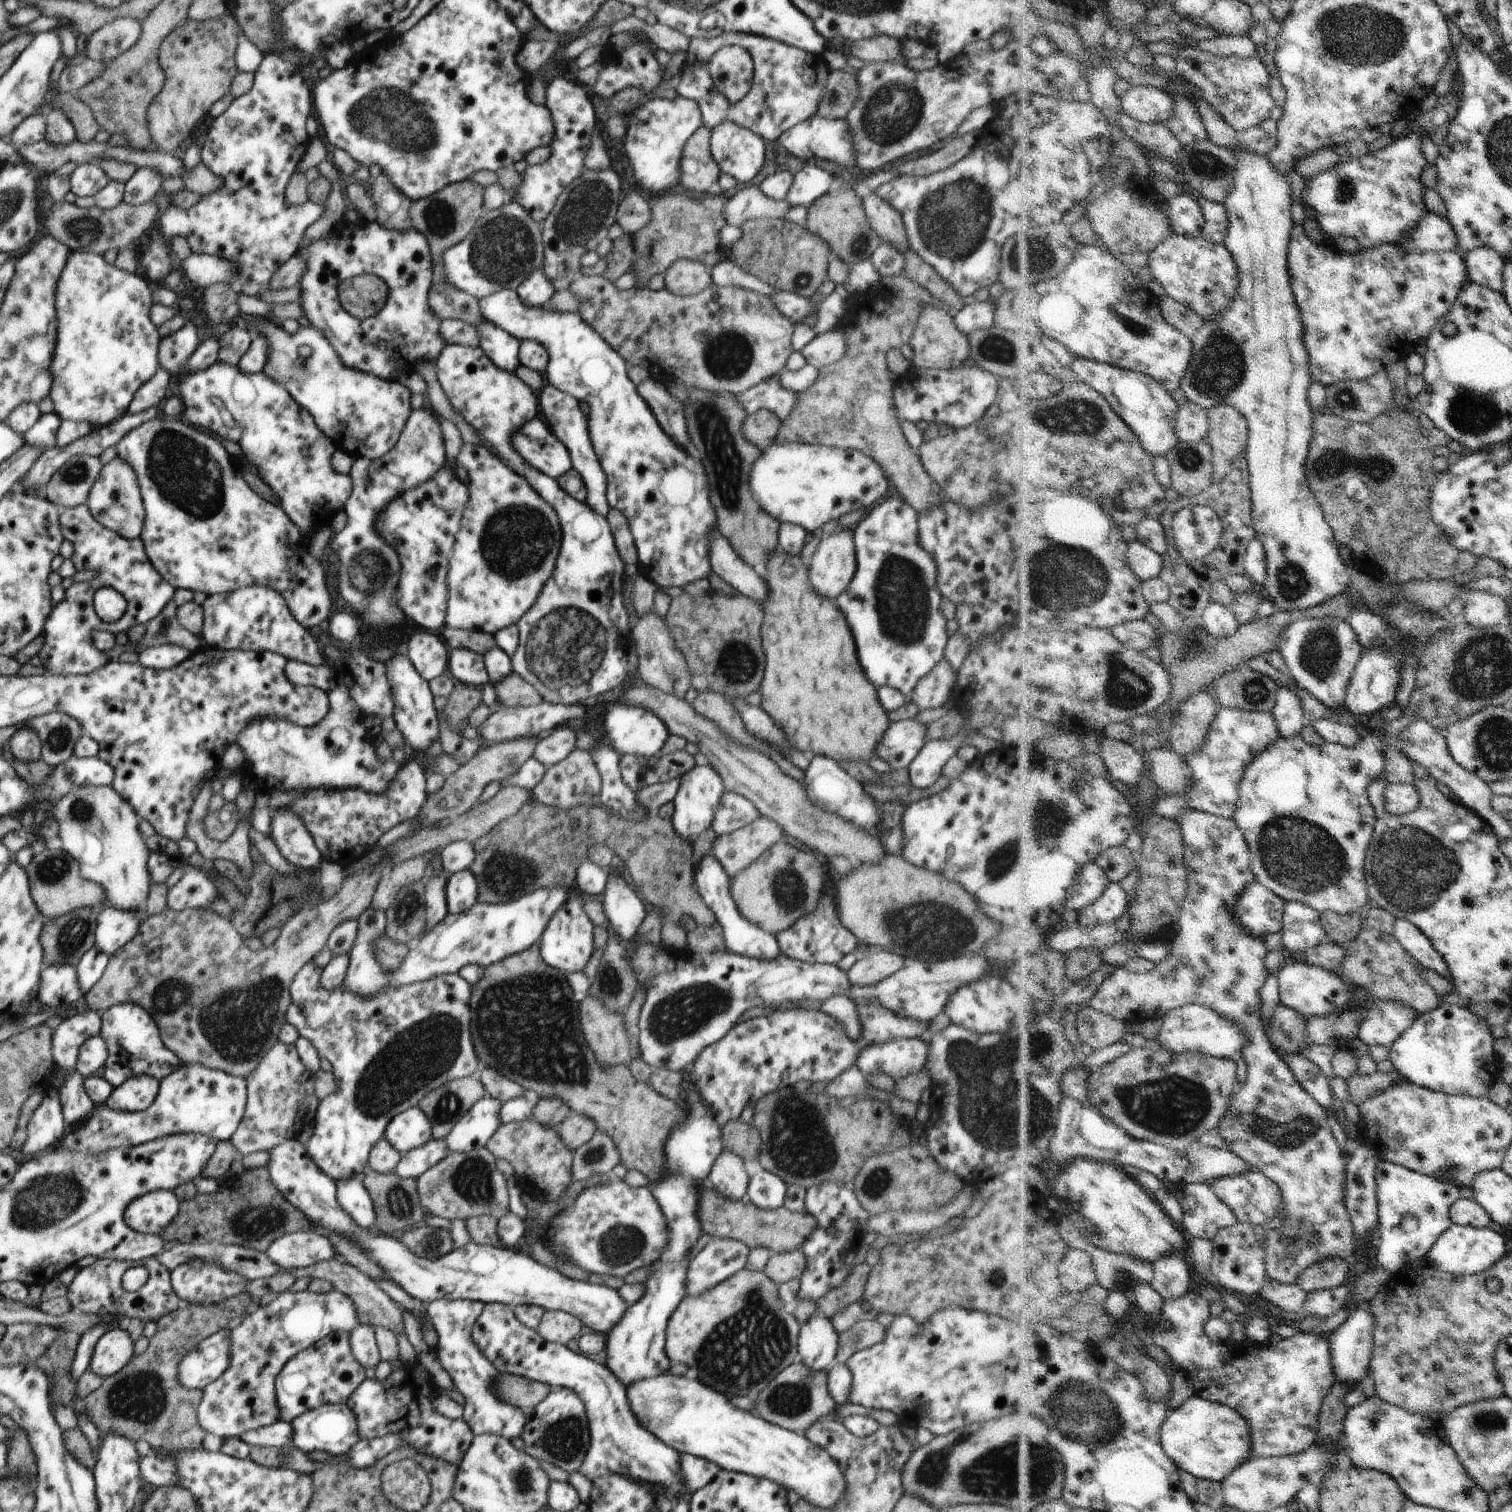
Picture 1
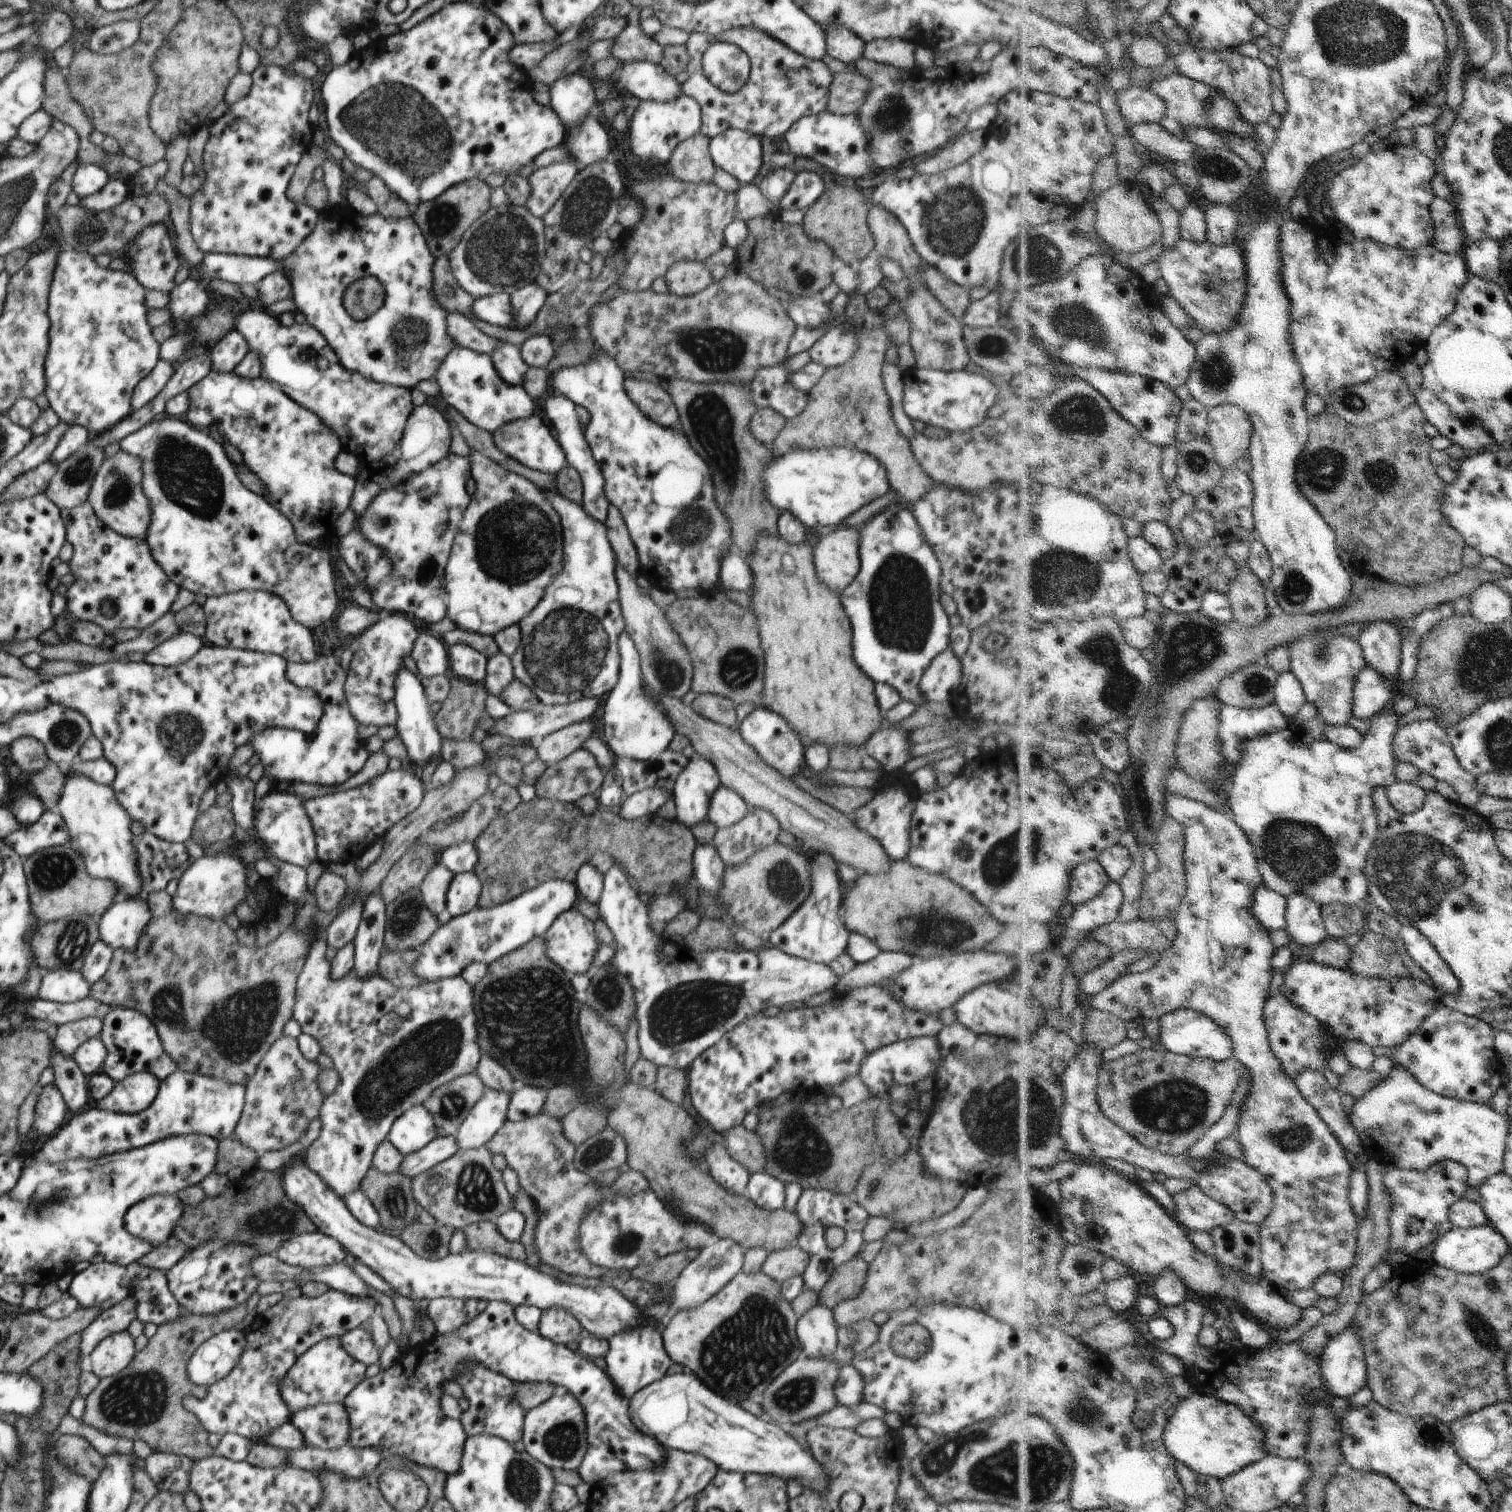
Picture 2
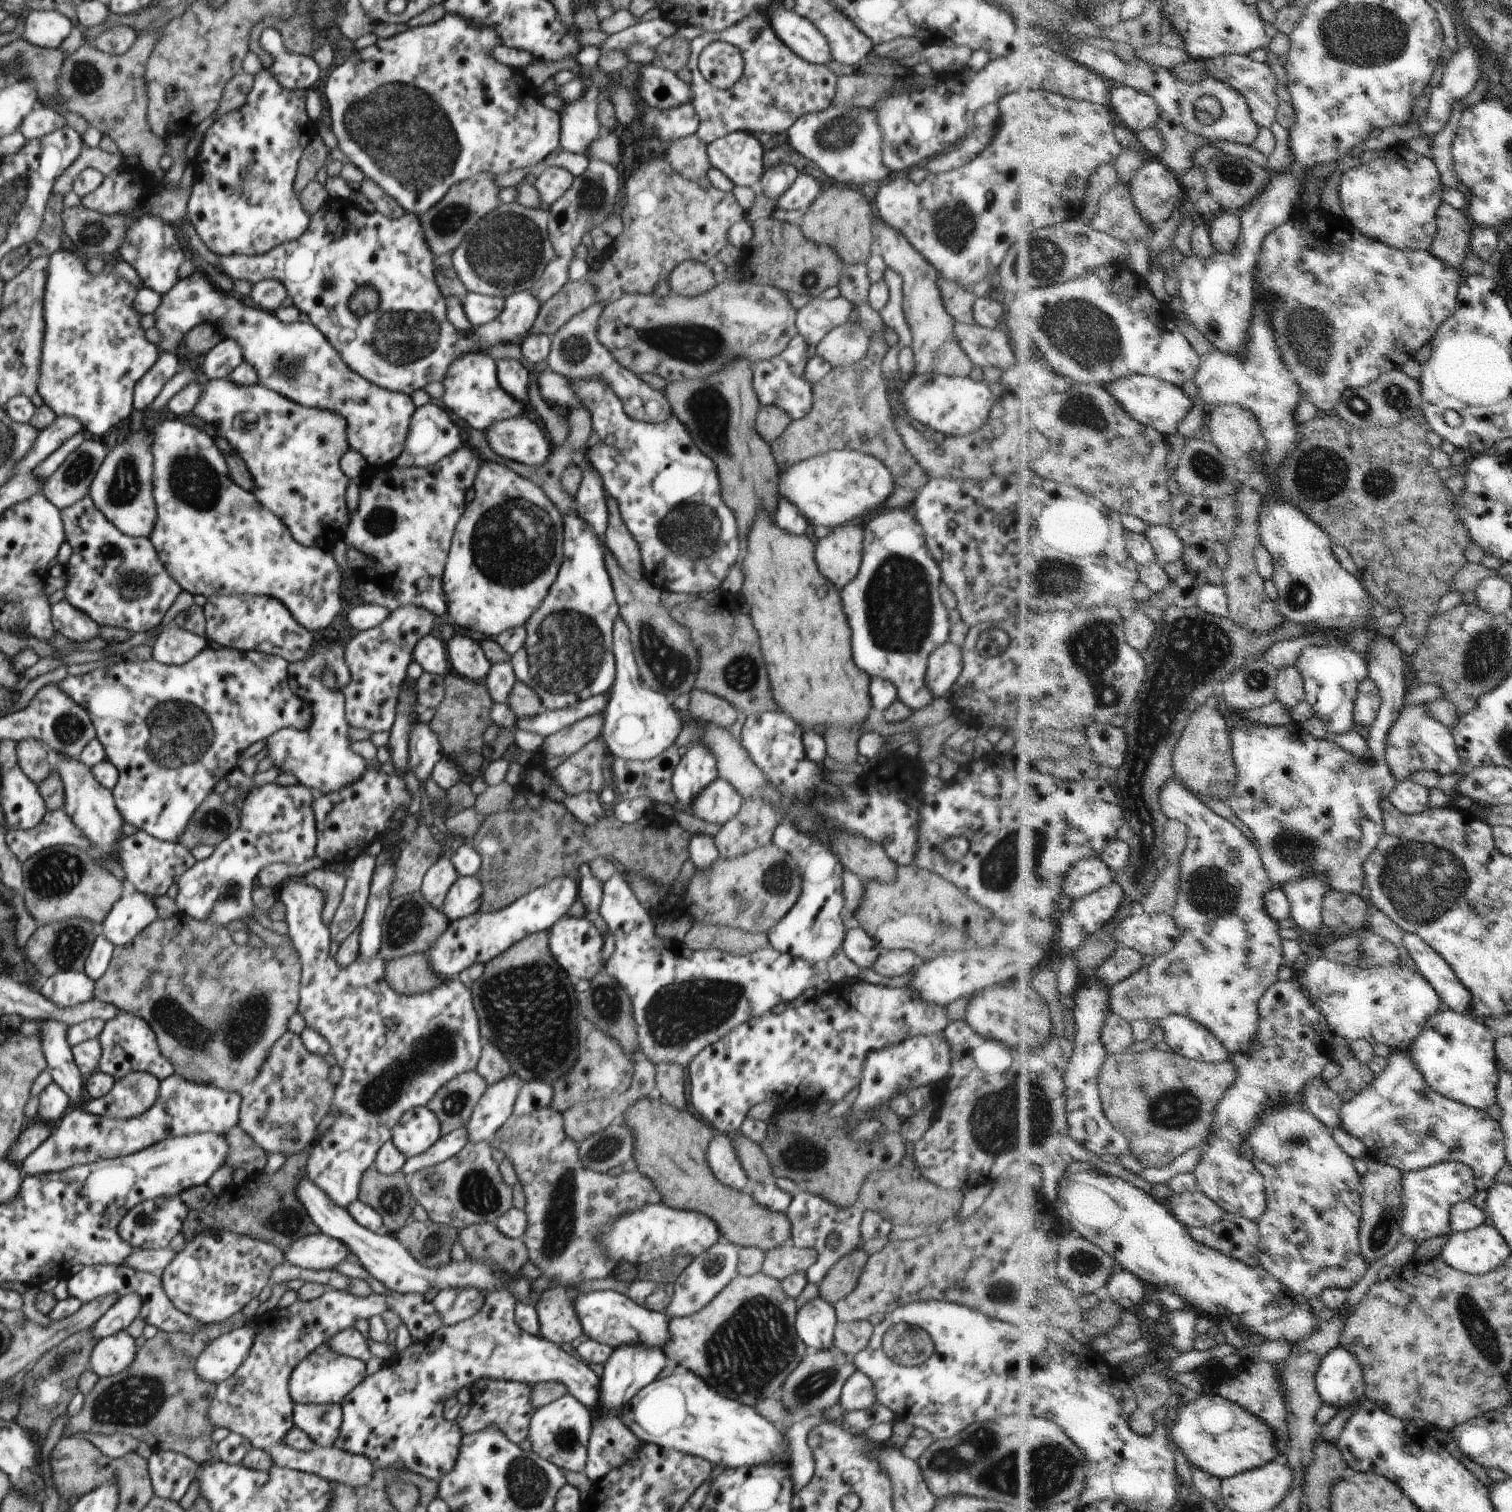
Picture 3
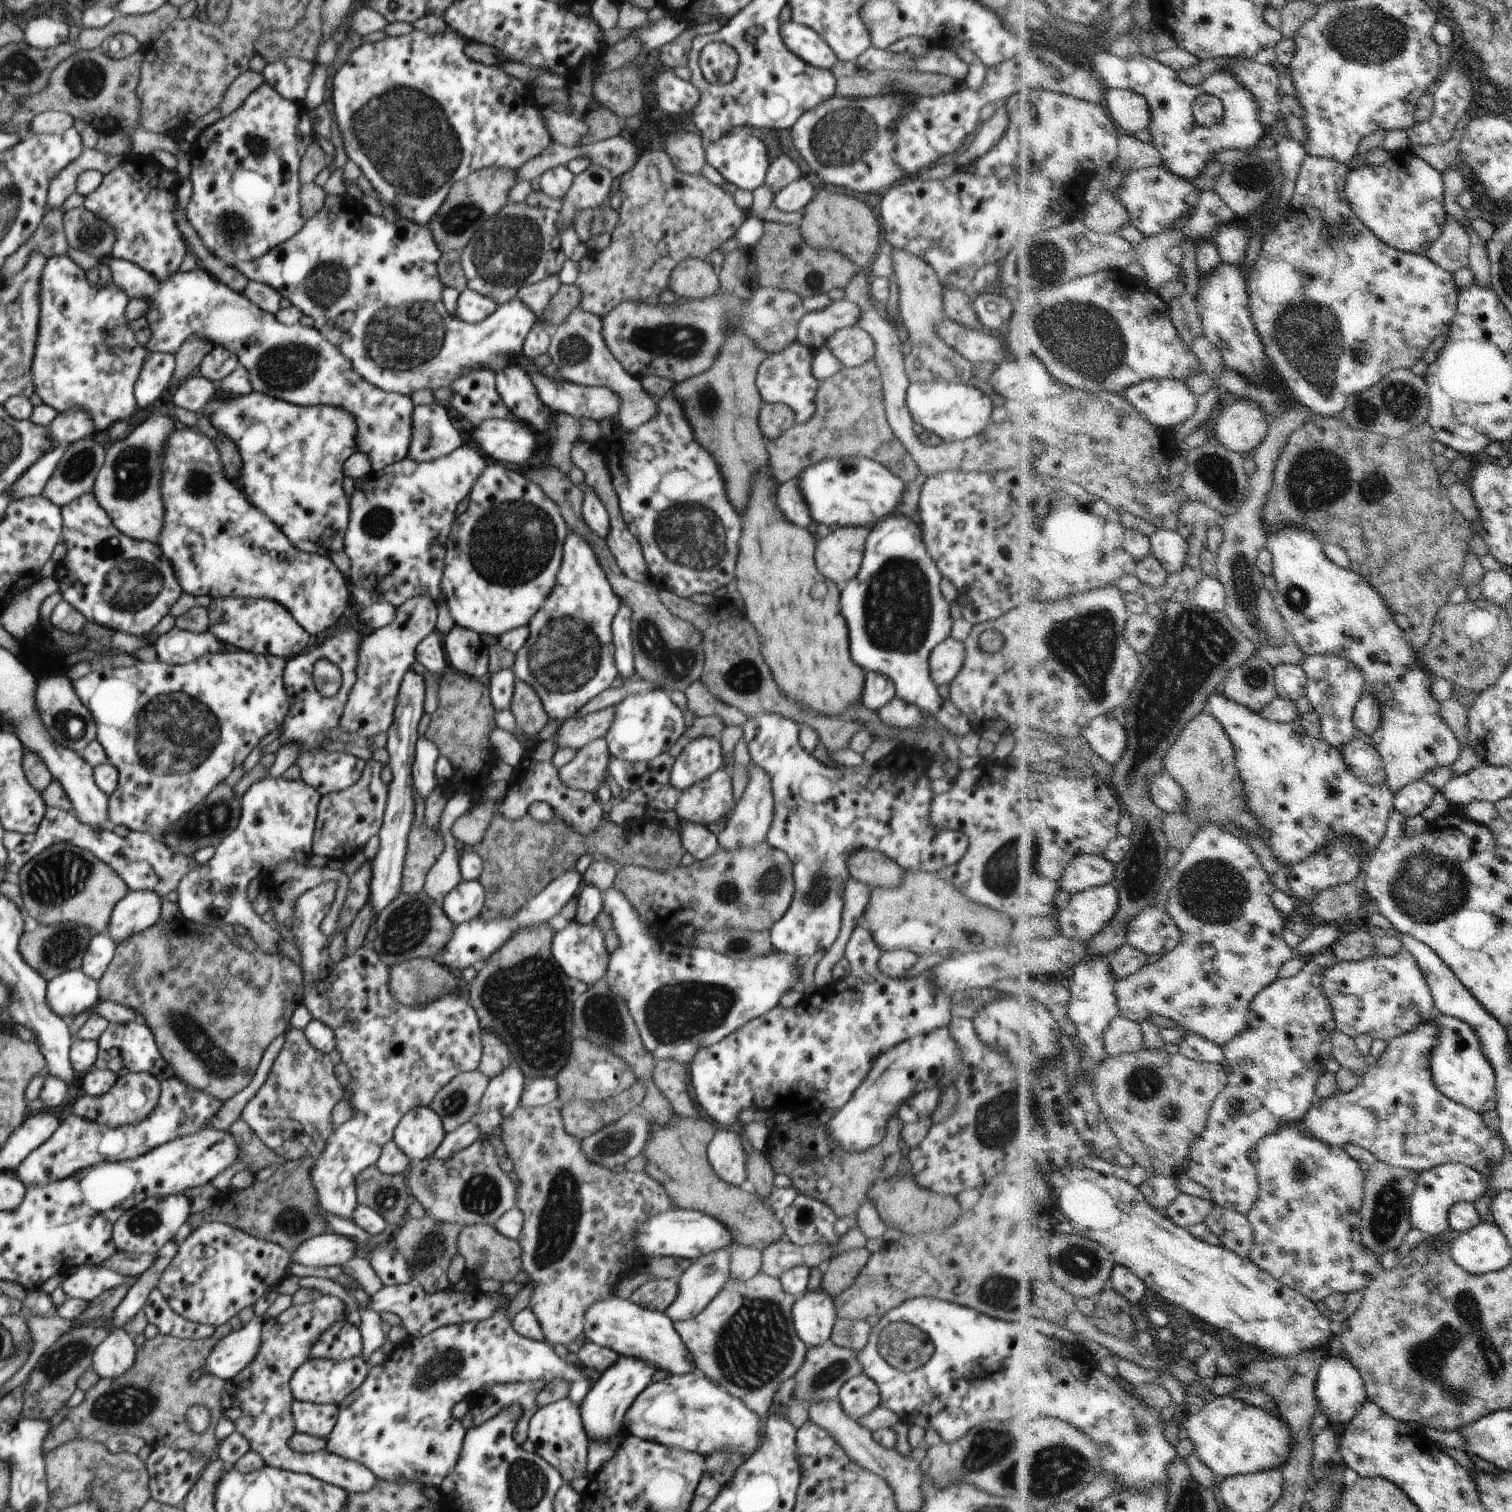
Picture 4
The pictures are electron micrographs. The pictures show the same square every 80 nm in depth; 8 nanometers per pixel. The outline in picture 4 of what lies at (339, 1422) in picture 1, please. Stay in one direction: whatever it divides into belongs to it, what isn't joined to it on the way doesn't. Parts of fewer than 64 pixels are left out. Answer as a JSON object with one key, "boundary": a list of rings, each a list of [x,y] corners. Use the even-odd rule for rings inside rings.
{"boundary":[[[294,1399],[291,1404],[295,1430],[320,1438],[328,1438],[337,1423],[339,1405],[316,1404]]]}

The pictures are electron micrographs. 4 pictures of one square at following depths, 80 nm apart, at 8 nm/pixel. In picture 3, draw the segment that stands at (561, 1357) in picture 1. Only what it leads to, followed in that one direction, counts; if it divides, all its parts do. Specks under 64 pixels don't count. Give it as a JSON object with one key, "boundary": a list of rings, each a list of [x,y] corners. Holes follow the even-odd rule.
{"boundary":[[[508,1289],[488,1293],[486,1302],[476,1314],[453,1325],[442,1325],[425,1339],[414,1341],[404,1350],[396,1351],[383,1363],[380,1370],[367,1375],[339,1402],[342,1407],[342,1422],[333,1447],[353,1455],[366,1456],[375,1470],[409,1471],[431,1481],[439,1481],[454,1468],[464,1435],[457,1421],[449,1421],[445,1417],[445,1402],[456,1397],[459,1389],[470,1390],[483,1379],[518,1381],[531,1386],[542,1381],[554,1381],[565,1384],[568,1394],[589,1408],[594,1416],[585,1464],[588,1478],[593,1483],[597,1482],[608,1471],[617,1469],[625,1460],[632,1460],[646,1443],[642,1444],[639,1438],[626,1428],[619,1416],[607,1416],[604,1419],[595,1416],[598,1391],[601,1391],[599,1377],[575,1353],[566,1353],[559,1345],[541,1335],[534,1336],[524,1332],[515,1321],[516,1305],[516,1298]]]}

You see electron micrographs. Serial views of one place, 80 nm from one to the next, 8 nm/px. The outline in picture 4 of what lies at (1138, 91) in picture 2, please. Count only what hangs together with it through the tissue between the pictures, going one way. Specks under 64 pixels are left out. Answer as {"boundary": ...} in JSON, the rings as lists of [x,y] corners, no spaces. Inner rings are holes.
{"boundary":[[[1108,87],[1106,93],[1108,112],[1124,133],[1137,135],[1153,123],[1152,105],[1142,93],[1120,87]]]}

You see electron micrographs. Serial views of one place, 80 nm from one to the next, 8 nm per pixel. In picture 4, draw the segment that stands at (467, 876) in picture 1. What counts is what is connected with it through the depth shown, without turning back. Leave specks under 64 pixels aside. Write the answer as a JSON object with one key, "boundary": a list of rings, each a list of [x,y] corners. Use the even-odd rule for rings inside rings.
{"boundary":[[[460,881],[442,902],[443,911],[454,926],[469,922],[481,913],[485,890],[480,881]]]}

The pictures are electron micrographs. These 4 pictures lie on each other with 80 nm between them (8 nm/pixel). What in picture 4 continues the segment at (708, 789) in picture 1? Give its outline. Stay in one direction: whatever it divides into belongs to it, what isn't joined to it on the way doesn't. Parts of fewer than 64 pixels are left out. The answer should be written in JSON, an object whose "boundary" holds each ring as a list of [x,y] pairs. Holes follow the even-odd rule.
{"boundary":[[[717,737],[692,739],[675,759],[670,782],[678,792],[689,789],[696,781],[723,767],[722,747]]]}

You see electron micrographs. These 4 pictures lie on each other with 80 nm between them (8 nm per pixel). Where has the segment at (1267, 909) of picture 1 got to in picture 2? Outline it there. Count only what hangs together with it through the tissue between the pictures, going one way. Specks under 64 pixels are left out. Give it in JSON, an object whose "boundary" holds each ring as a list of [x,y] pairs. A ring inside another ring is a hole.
{"boundary":[[[1268,886],[1262,887],[1256,895],[1255,913],[1272,931],[1289,926],[1289,898]]]}

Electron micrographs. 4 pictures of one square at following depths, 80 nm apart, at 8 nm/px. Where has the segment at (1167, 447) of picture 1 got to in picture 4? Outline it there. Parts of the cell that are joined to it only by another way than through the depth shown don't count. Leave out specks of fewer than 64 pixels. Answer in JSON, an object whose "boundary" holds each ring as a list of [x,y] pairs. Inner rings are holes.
{"boundary":[[[1148,379],[1130,387],[1124,395],[1162,429],[1188,422],[1200,402],[1184,379]]]}

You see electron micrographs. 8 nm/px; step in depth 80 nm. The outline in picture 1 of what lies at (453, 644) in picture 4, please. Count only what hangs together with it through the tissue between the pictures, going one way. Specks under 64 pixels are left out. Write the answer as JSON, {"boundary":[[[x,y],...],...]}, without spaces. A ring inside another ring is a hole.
{"boundary":[[[453,649],[449,655],[449,672],[454,681],[474,687],[482,687],[489,683],[483,656],[470,650]]]}

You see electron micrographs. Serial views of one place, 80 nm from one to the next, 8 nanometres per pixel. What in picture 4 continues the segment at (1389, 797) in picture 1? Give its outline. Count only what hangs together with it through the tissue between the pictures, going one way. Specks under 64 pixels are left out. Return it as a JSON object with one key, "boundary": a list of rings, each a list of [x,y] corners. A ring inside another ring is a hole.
{"boundary":[[[1420,779],[1418,782],[1409,784],[1404,790],[1396,794],[1396,810],[1405,813],[1408,818],[1416,818],[1428,806],[1432,806],[1434,798],[1438,796],[1438,791],[1441,790],[1430,784],[1426,779]]]}

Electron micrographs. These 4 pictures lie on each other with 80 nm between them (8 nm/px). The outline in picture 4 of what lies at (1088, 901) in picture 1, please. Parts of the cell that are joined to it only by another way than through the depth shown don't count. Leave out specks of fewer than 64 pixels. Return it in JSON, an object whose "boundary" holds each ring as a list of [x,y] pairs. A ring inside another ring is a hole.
{"boundary":[[[1105,854],[1078,855],[1066,868],[1062,888],[1066,897],[1117,882],[1118,865]]]}

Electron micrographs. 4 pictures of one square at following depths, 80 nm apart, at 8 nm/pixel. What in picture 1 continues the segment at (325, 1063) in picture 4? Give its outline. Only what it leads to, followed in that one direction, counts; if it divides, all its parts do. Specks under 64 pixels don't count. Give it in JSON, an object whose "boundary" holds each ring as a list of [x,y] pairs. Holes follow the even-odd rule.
{"boundary":[[[276,1042],[270,1052],[247,1077],[247,1104],[245,1114],[236,1132],[230,1138],[232,1145],[242,1155],[270,1151],[288,1138],[295,1138],[306,1123],[311,1121],[320,1105],[312,1074],[304,1068],[294,1044]]]}

